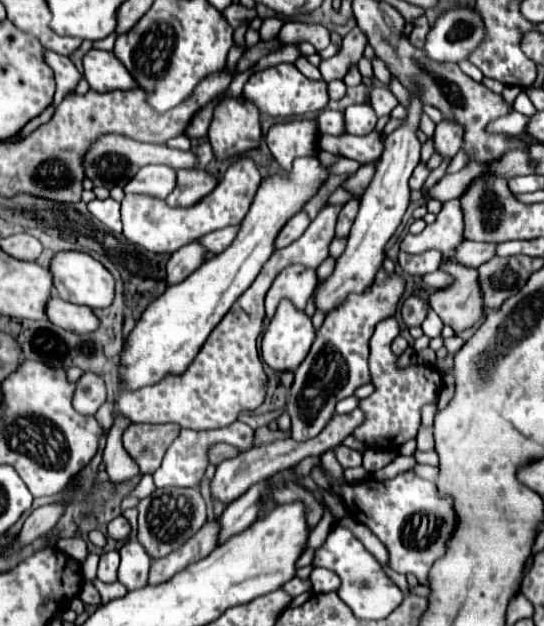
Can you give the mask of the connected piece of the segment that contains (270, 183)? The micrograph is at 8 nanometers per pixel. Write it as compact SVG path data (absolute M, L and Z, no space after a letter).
M297 157L293 169L283 175L269 175L261 181L247 217L239 225L239 237L219 255L205 261L185 281L171 285L159 295L137 321L127 349L121 353L121 377L125 391L135 391L145 385L159 383L167 373L183 373L195 359L209 333L217 327L223 315L231 309L237 297L249 289L265 261L275 251L279 229L299 213L305 203L329 179L329 169L315 157Z

